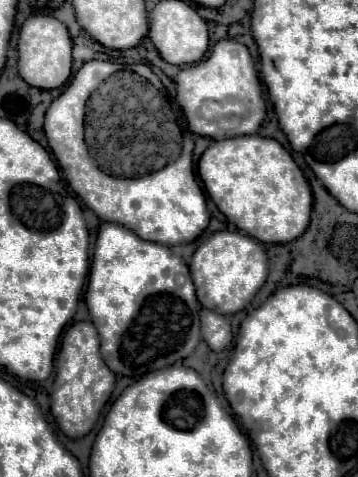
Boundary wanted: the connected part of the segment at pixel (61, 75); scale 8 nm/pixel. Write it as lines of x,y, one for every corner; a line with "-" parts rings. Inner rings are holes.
29,16
19,32
19,42
17,42
17,52
19,52
19,74
21,78
35,88
43,90
53,90
59,88
67,82
71,76
71,38
63,22
59,22
53,16

